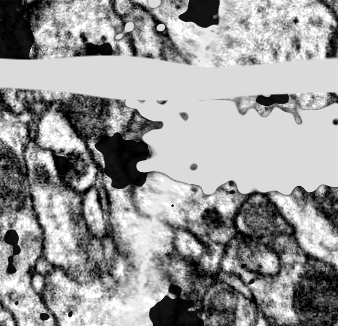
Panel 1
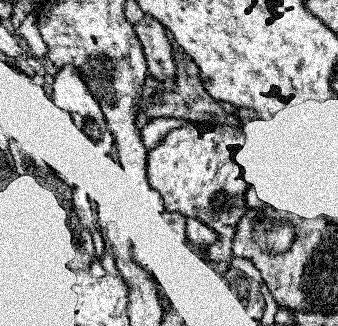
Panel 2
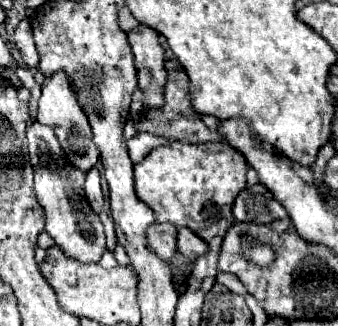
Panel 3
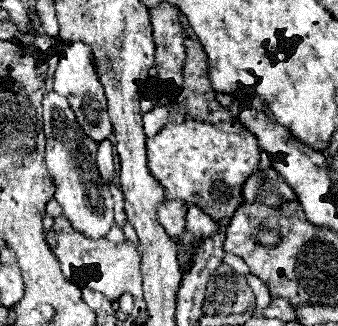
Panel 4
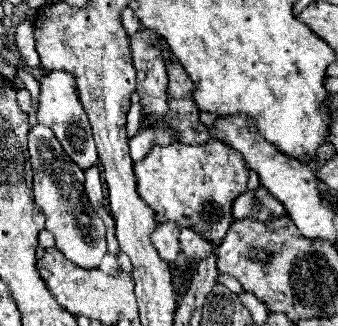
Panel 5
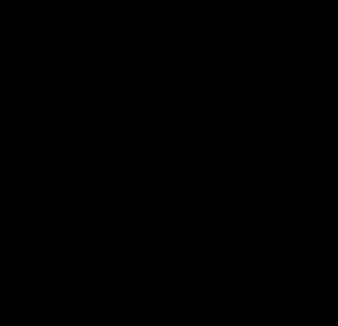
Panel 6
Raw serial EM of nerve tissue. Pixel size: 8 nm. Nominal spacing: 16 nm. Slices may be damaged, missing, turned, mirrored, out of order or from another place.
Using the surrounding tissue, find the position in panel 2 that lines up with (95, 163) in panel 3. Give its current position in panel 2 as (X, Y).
(109, 149)

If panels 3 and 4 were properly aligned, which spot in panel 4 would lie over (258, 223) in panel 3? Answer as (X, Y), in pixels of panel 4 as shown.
(267, 206)

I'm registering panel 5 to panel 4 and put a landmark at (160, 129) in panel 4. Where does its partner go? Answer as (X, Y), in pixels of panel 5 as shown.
(146, 153)

